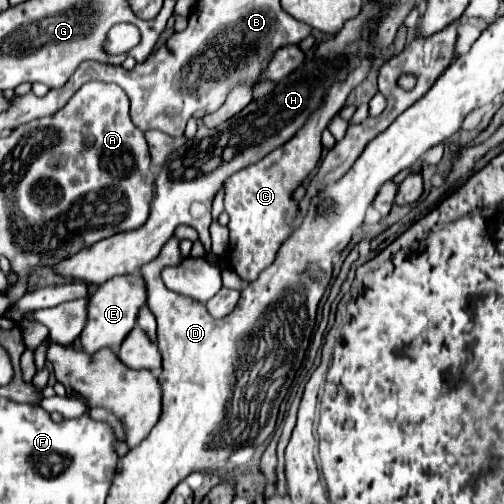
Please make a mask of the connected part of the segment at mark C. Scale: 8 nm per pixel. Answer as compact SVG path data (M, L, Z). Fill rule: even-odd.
M363 64L347 84L339 84L339 88L331 88L331 96L327 96L327 104L311 116L311 124L297 132L283 148L275 148L263 160L235 172L223 186L225 190L225 212L229 214L229 250L225 254L227 266L235 270L245 282L253 282L277 256L279 246L293 234L297 216L301 214L299 202L293 198L295 188L317 168L323 152L321 132L327 128L331 118L345 106L349 92L359 86L367 78L369 66Z

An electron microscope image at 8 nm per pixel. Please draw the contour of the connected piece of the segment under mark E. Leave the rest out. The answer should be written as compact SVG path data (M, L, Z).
M127 274L107 280L97 288L97 292L89 298L89 318L87 326L83 328L79 340L87 354L95 354L101 348L119 348L125 336L137 322L137 314L145 304L145 284L139 274Z

